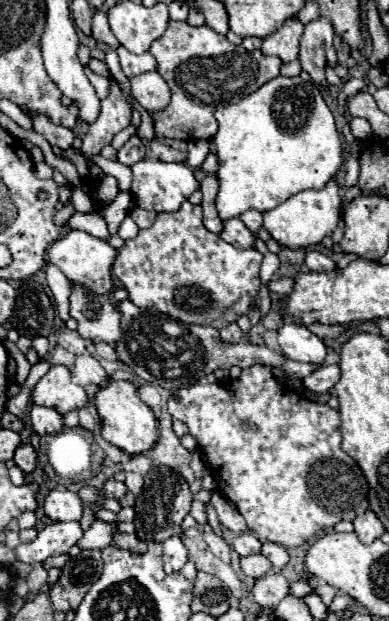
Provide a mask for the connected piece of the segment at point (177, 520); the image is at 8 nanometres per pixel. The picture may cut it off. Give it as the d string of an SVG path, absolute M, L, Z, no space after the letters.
M156 467L152 469L146 477L144 477L144 491L136 497L136 519L134 519L134 527L136 527L136 537L142 541L156 541L162 543L168 537L174 535L182 535L182 519L190 513L190 505L192 505L194 497L188 489L188 483L184 481L182 475L178 475L176 471L172 471L170 467Z

